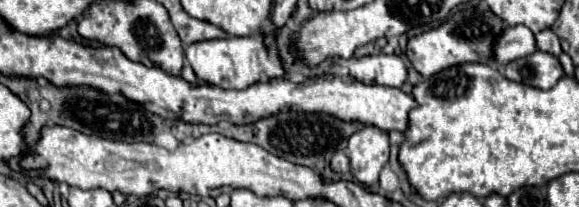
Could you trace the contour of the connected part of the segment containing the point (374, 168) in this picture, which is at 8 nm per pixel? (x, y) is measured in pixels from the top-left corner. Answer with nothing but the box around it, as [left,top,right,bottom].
[346,126,390,188]

